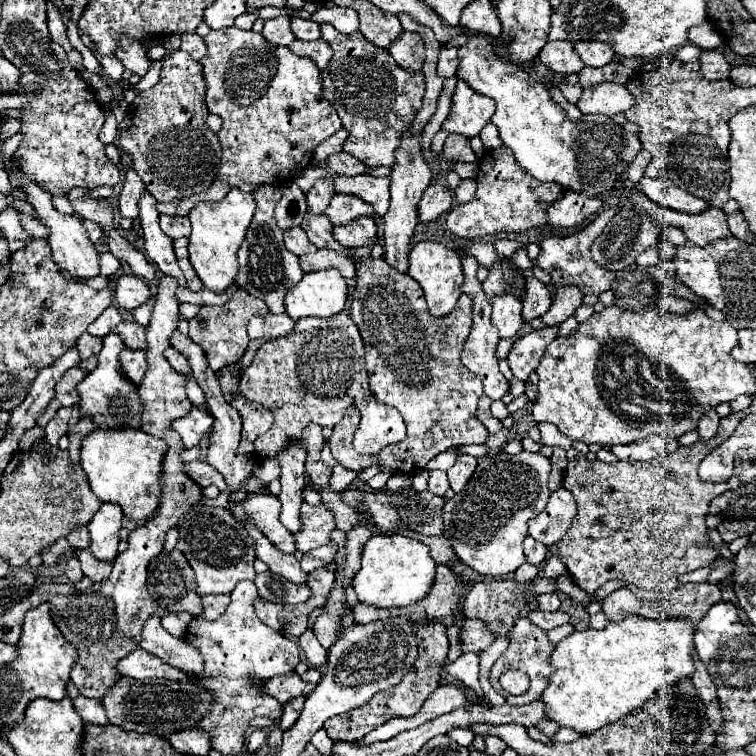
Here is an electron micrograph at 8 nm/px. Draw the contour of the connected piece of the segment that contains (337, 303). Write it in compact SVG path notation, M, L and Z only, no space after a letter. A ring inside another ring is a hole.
M335 268L309 272L285 296L287 314L295 318L327 318L339 314L347 302L347 282Z

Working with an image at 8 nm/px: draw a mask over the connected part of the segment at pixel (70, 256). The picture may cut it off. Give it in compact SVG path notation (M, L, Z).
M11 156L7 160L1 162L1 166L7 170L9 176L17 178L19 186L21 186L21 192L27 196L27 202L33 206L39 222L43 222L49 230L49 236L47 236L47 242L53 250L53 260L55 264L61 268L61 270L67 270L71 276L77 276L77 278L91 278L91 276L97 276L97 250L93 246L93 242L89 240L83 224L79 218L75 216L65 216L61 212L57 212L57 208L53 206L53 200L51 200L51 194L47 190L43 190L37 182L31 180L31 176L21 168L19 164L19 158L17 156Z

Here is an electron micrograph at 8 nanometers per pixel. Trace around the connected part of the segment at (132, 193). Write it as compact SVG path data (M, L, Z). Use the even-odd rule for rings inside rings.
M127 170L125 180L123 180L123 188L119 192L119 212L123 218L135 220L139 216L137 202L139 202L141 192L143 192L141 178L135 174L135 170Z

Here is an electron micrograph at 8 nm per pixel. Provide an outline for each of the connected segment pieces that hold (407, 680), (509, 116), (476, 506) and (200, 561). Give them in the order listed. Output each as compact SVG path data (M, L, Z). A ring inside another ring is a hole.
M427 622L425 626L421 626L417 630L417 648L419 648L419 656L413 662L411 670L405 674L405 678L389 688L385 694L375 694L375 698L371 698L371 702L367 702L367 706L361 706L359 710L351 710L347 714L339 714L335 718L329 718L323 728L327 730L331 740L345 740L345 742L357 742L363 736L367 736L373 728L377 728L379 724L387 722L389 718L395 716L413 716L419 712L419 708L423 706L423 702L427 700L427 696L439 686L439 666L443 664L443 658L447 656L449 650L449 642L445 636L445 626L441 622Z
M485 34L473 36L467 46L459 48L459 60L461 64L457 68L457 78L465 80L479 94L495 100L497 108L491 116L491 122L497 126L503 144L513 150L517 164L537 182L557 182L563 190L575 190L589 198L603 198L607 190L613 190L625 180L625 172L629 170L631 160L641 150L641 142L635 134L615 124L613 118L601 114L587 114L573 122L571 118L567 118L567 114L563 114L563 108L551 100L547 88L535 78L531 78L521 66L515 66L503 56L499 56Z
M497 452L479 460L469 484L443 506L443 536L451 542L459 562L481 576L513 574L523 562L523 538L527 520L545 510L549 500L547 478L551 462L539 452L521 452L509 456Z
M197 504L191 508L177 524L179 542L177 550L185 554L197 576L197 594L231 594L237 582L253 580L257 572L253 570L255 546L247 530L237 524L225 508L211 508Z

